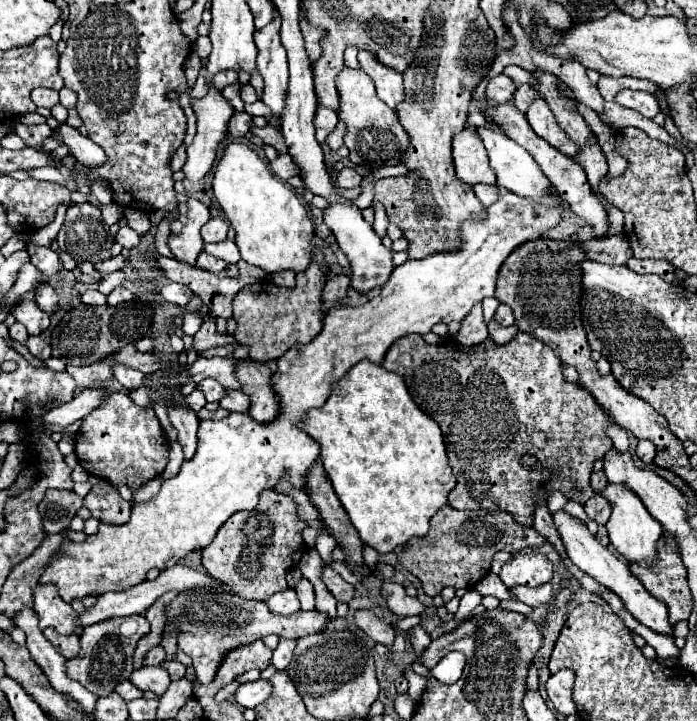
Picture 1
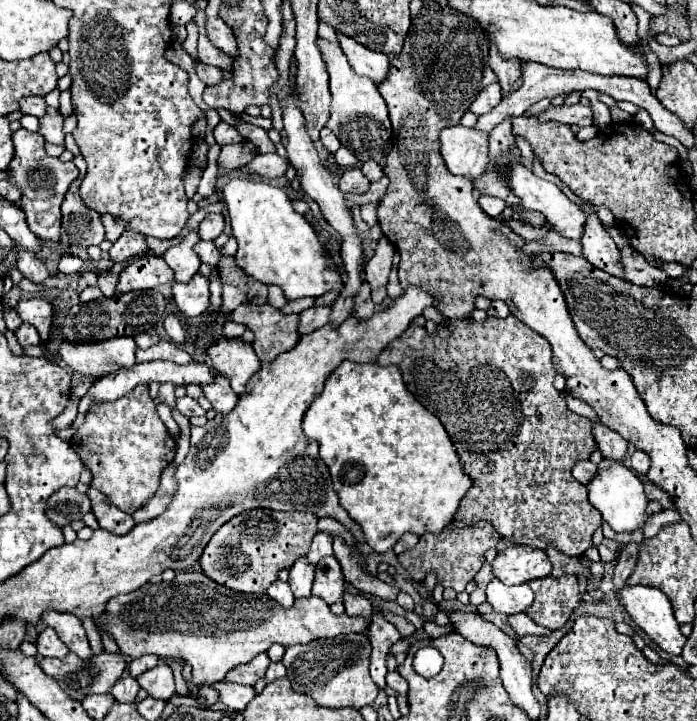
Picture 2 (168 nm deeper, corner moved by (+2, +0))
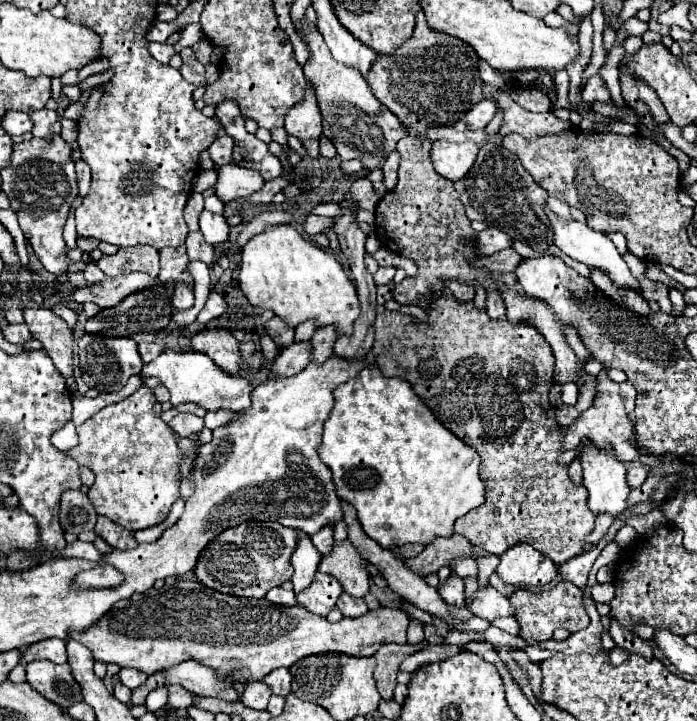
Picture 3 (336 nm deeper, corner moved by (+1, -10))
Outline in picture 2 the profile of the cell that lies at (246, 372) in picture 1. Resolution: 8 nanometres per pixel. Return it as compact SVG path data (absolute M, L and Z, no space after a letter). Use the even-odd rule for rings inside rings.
M220 337L206 353L212 367L230 379L234 393L244 395L248 379L260 369L260 359L256 357L252 345L242 339Z

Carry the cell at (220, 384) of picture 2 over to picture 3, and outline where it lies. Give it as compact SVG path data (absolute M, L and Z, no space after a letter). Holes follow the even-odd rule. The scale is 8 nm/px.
M165 349L163 355L157 357L157 363L143 365L141 371L143 377L157 377L171 393L171 405L177 407L179 403L191 401L201 405L207 411L245 411L251 403L249 395L253 391L253 385L249 385L243 377L231 377L225 371L221 371L207 355L201 355L197 351L191 353L177 353L171 349Z

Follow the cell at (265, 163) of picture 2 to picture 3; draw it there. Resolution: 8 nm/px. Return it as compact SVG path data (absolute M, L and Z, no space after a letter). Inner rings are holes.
M235 163L219 167L219 179L215 185L215 195L227 203L239 197L249 197L257 193L265 185L265 179L261 179L259 171L237 167Z

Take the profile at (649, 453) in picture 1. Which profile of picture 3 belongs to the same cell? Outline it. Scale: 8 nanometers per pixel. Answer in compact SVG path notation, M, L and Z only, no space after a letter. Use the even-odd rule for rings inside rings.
M643 465L631 467L631 469L627 471L627 481L629 481L631 487L641 487L645 479L647 479L647 467L643 467Z

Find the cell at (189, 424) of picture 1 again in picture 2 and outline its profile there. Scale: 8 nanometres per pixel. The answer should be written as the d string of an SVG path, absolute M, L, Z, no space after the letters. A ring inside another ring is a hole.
M162 383L160 389L158 389L158 397L160 397L162 403L174 407L174 403L176 403L176 397L174 397L174 385L172 385L172 383Z

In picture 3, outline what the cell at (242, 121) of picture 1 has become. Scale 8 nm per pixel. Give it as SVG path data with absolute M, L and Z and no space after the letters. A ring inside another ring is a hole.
M223 135L215 139L209 147L209 155L215 161L215 165L227 165L233 161L233 139L229 135Z

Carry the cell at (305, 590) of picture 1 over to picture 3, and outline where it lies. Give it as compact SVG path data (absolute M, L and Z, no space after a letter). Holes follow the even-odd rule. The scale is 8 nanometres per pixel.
M301 535L299 543L297 543L297 549L291 557L291 563L295 567L295 573L291 577L293 591L301 593L305 587L309 587L309 583L313 583L313 575L317 573L319 563L321 563L321 553L313 547L309 537Z

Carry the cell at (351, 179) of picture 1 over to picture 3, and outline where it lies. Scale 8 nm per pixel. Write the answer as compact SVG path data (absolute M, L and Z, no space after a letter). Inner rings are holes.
M365 177L357 179L357 181L349 187L347 197L349 197L359 209L367 209L367 211L375 211L377 201L379 201L377 195L373 193L373 185L371 185L371 181L365 179Z

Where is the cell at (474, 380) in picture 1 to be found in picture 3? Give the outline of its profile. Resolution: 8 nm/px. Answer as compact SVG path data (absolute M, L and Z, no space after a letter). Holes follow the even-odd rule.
M449 289L443 291L443 295L435 297L433 303L431 303L431 309L429 309L429 321L427 323L419 323L415 317L411 315L403 315L403 313L397 313L397 311L385 311L381 315L377 315L375 319L375 359L377 359L377 365L379 365L379 371L385 375L385 377L399 377L399 379L405 379L407 383L411 383L415 395L429 407L433 409L433 415L449 429L453 431L453 435L457 435L467 447L475 449L481 457L481 481L485 483L485 503L473 511L469 511L467 515L463 515L461 519L455 521L455 533L461 533L463 537L467 537L473 545L493 553L493 555L501 555L505 553L509 547L517 545L517 543L529 543L533 545L537 551L541 551L543 555L547 555L555 565L563 565L565 561L569 561L571 557L577 557L581 553L585 553L587 549L587 535L593 531L595 527L595 513L589 511L587 507L587 491L583 485L573 485L573 481L569 479L567 475L567 467L569 465L559 465L559 455L565 451L563 447L563 427L557 423L555 419L555 409L551 407L549 403L549 389L553 385L553 365L555 365L555 359L553 359L553 351L549 347L549 343L529 325L515 325L507 319L497 319L497 321L491 321L487 317L485 311L477 311L473 307L473 303L459 303Z

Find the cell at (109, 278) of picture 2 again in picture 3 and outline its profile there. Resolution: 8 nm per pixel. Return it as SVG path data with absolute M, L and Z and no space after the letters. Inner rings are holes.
M87 263L87 267L85 267L83 273L85 273L85 279L89 283L101 283L105 279L105 273L95 263Z

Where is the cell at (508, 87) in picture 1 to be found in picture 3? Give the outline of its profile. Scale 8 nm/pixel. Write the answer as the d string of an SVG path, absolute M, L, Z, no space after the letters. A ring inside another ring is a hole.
M483 99L481 103L473 105L465 117L467 129L483 129L497 113L497 105L491 99Z

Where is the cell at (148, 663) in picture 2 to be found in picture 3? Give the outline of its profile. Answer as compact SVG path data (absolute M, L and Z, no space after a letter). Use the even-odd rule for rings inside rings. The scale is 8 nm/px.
M121 669L119 677L121 677L121 683L127 685L129 689L137 689L139 685L143 685L147 681L147 675L137 669Z

